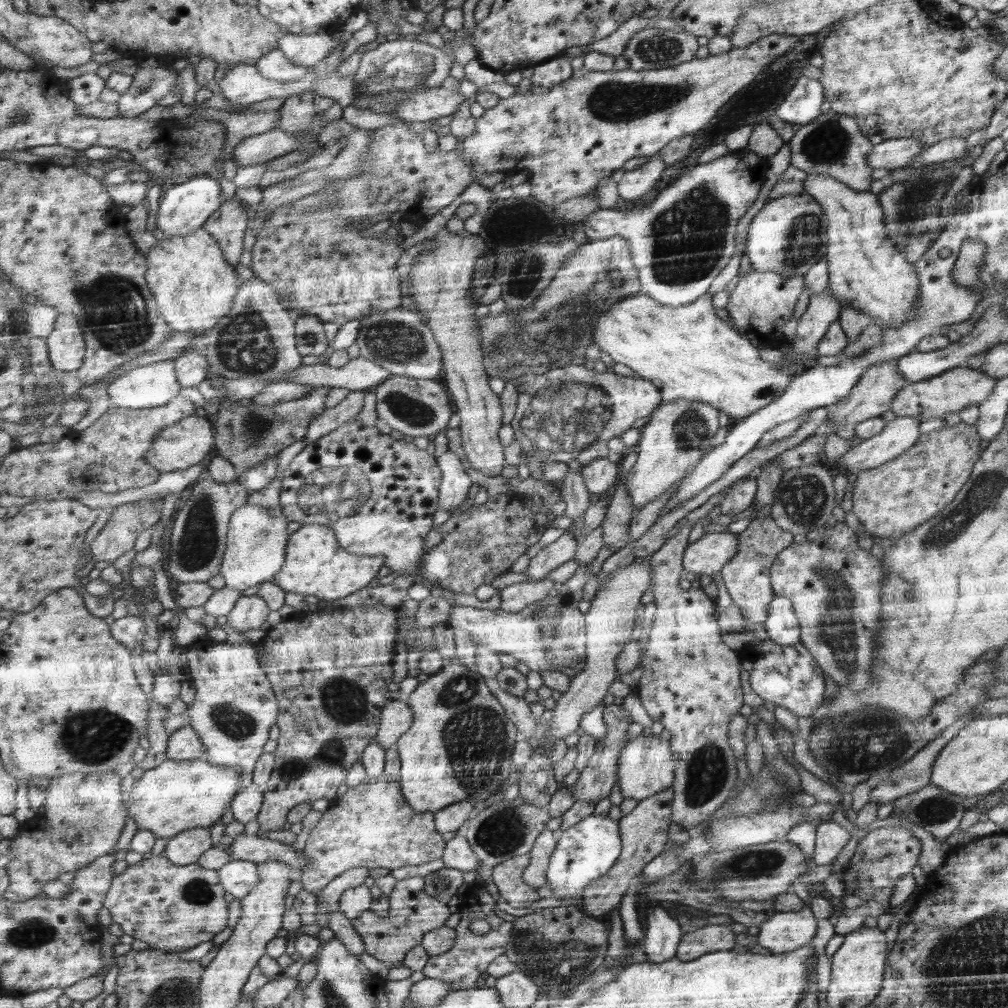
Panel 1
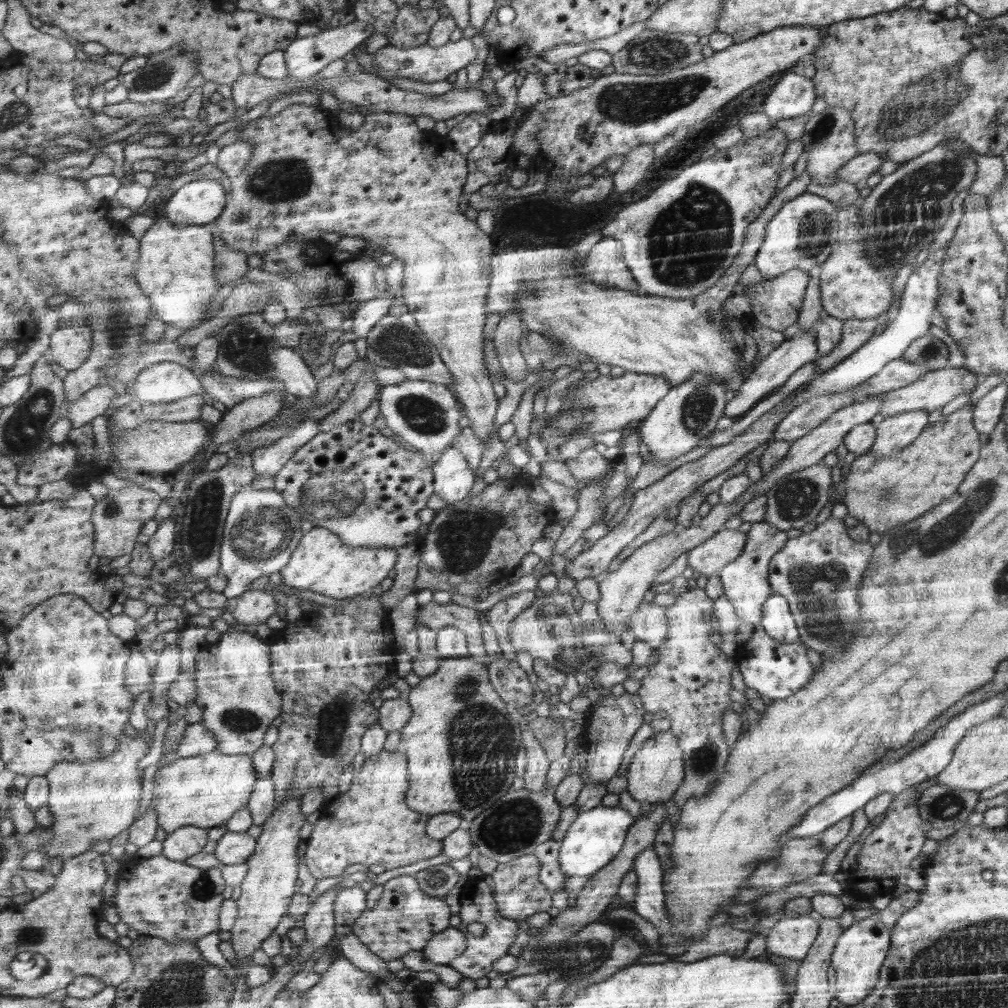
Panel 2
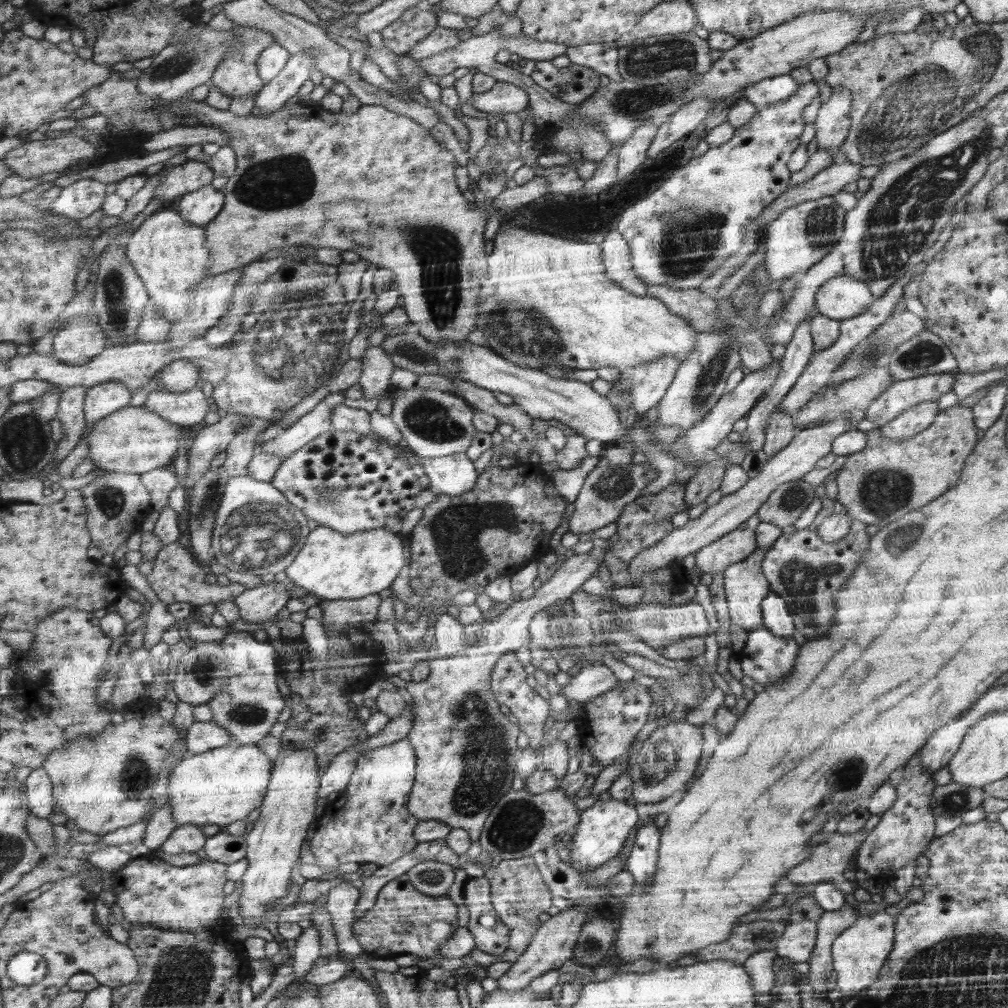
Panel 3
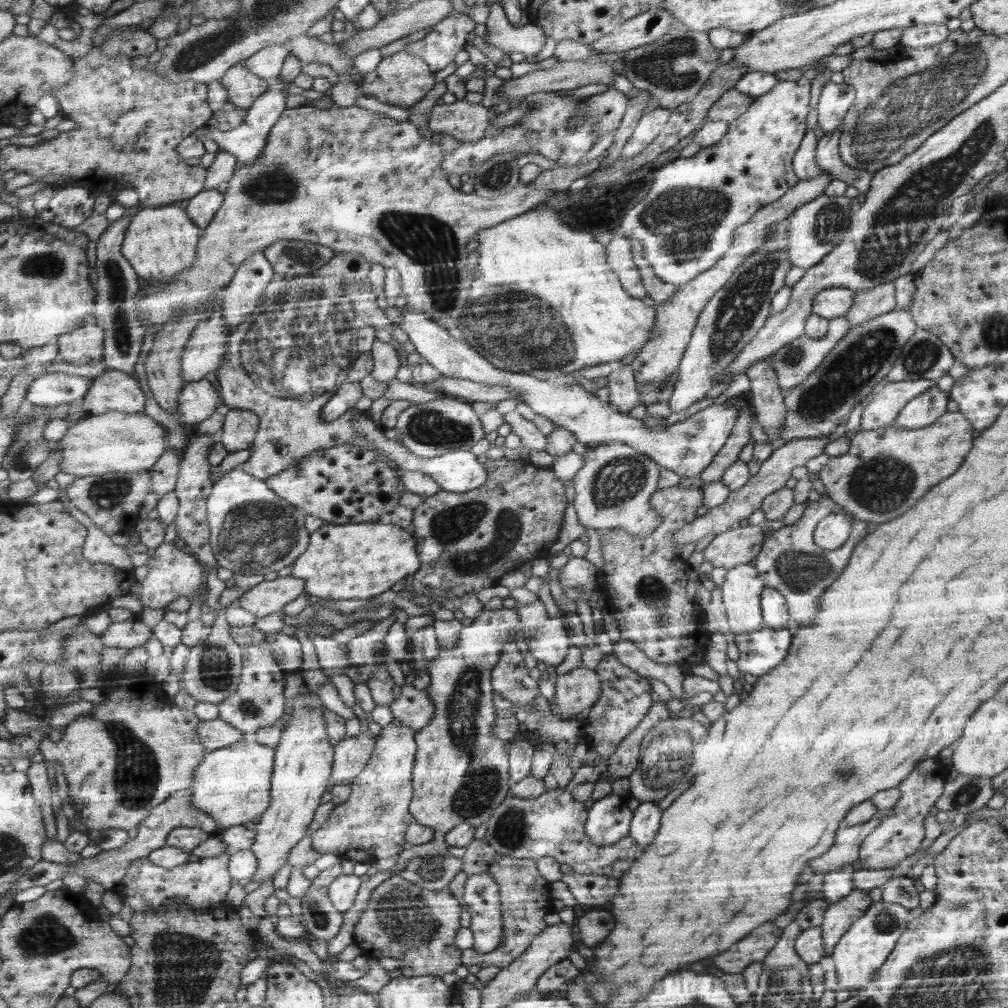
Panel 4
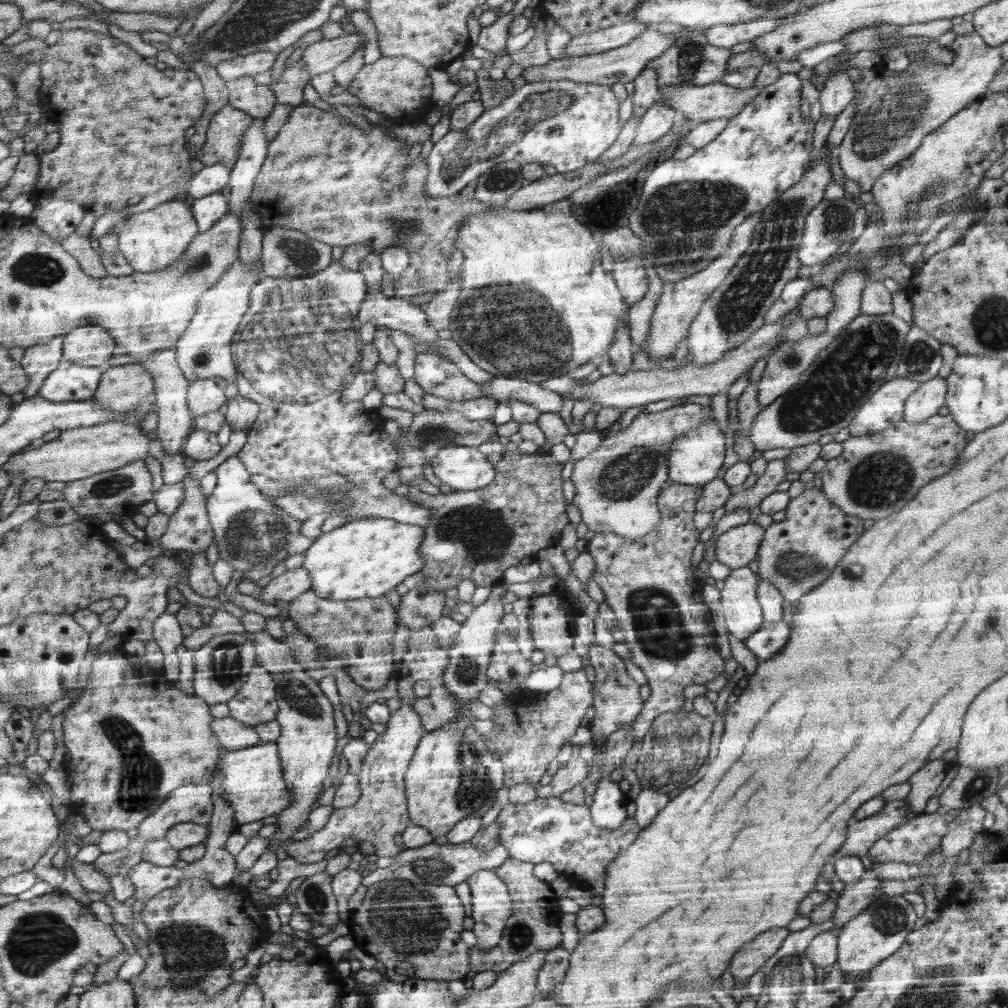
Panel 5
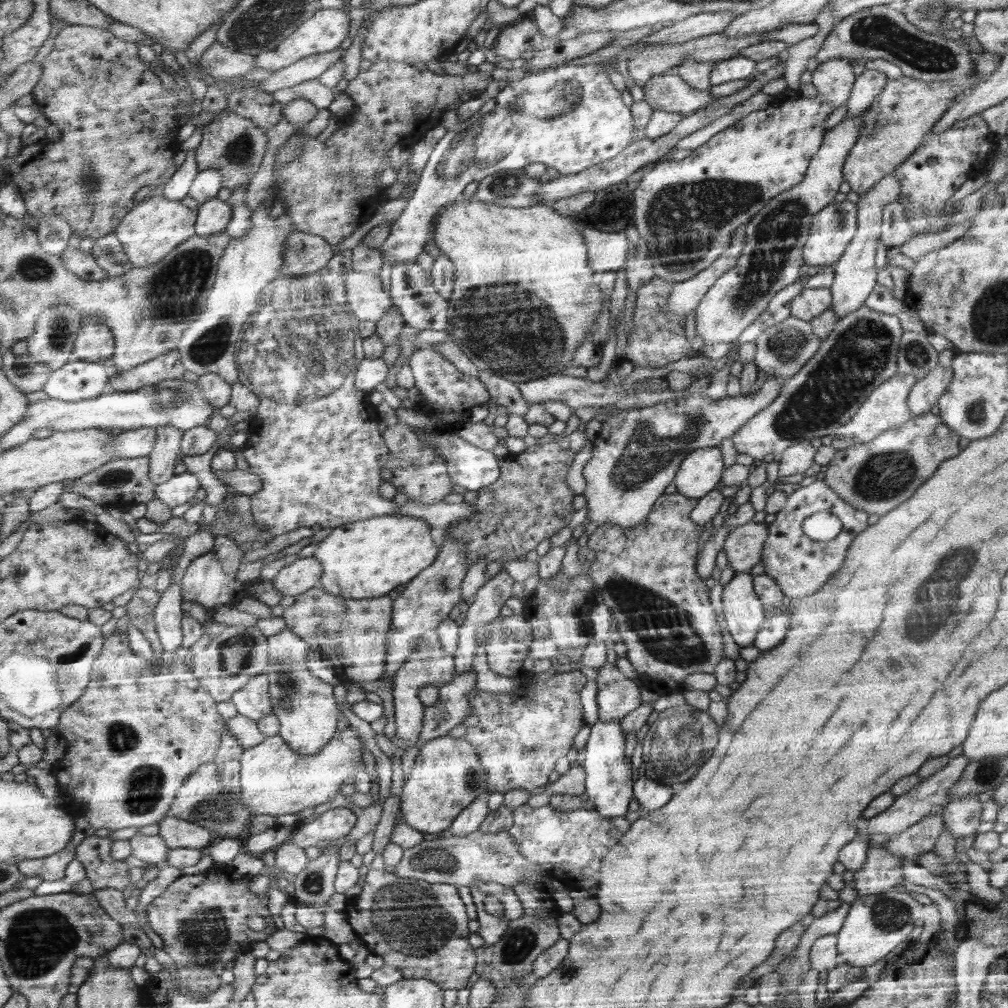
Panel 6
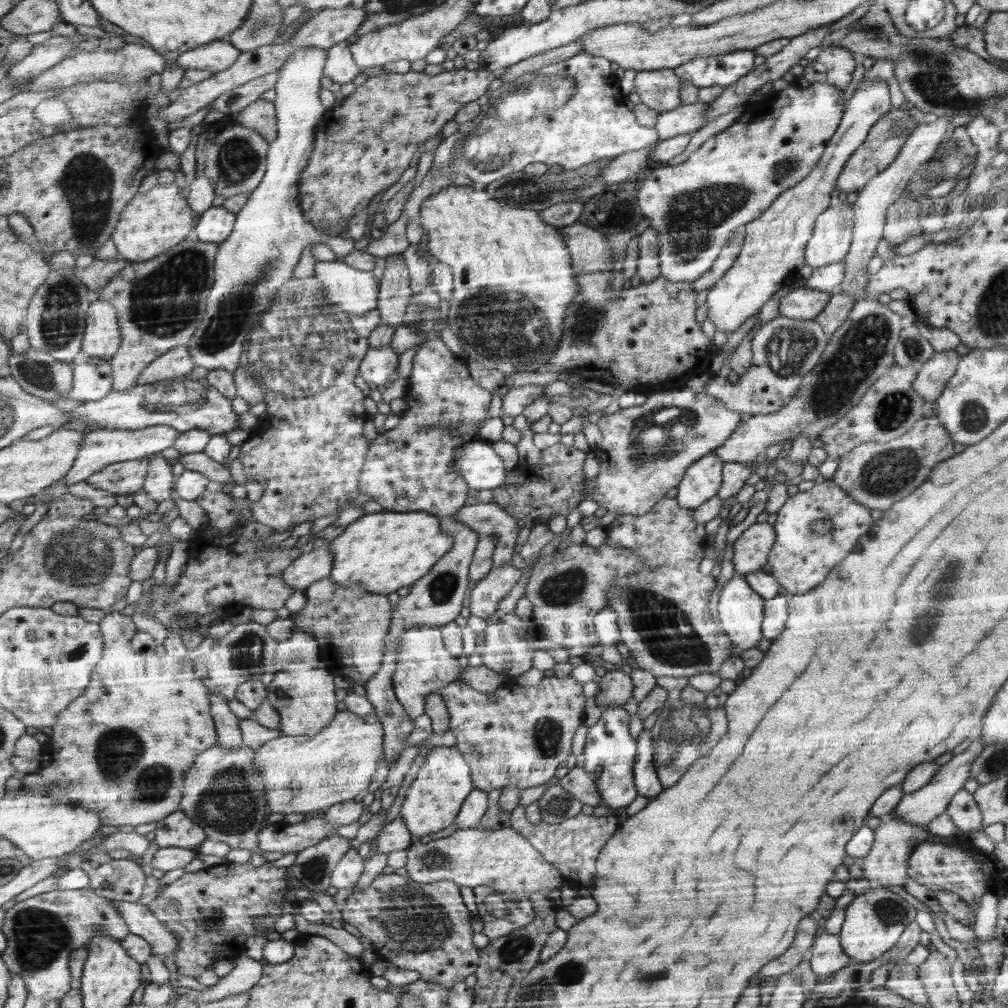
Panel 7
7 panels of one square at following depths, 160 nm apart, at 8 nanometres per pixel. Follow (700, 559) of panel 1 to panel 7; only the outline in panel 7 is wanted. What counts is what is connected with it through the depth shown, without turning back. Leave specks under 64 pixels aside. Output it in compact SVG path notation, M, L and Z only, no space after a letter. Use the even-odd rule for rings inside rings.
M756 521L737 536L733 563L736 574L753 573L767 563L774 546L776 531L773 525Z

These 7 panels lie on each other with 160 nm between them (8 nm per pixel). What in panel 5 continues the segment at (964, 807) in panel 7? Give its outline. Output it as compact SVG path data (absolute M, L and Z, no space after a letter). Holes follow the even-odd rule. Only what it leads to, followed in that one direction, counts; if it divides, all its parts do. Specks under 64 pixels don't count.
M979 805L957 810L957 816L947 824L947 834L942 838L942 858L963 854L974 843L974 837L982 833L983 820L987 812Z

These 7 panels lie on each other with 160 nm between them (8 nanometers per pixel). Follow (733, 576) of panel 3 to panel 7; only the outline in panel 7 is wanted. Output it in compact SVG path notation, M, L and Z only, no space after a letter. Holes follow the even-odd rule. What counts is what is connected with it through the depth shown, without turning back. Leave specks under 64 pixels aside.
M736 574L719 591L716 601L716 612L719 616L721 628L726 631L728 638L733 639L736 650L740 652L749 648L756 648L756 644L762 640L763 630L760 624L763 624L762 618L765 618L765 608L762 608L761 596L749 585L749 581L742 574Z

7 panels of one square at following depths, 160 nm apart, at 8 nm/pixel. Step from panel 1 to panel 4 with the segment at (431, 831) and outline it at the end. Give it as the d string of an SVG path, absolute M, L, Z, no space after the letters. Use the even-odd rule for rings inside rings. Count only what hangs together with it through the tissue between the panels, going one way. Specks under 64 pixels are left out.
M390 723L381 728L377 736L369 761L362 772L353 778L352 793L344 804L334 808L325 824L312 835L312 851L334 853L341 859L352 859L357 862L371 863L380 859L396 857L402 853L404 832L412 825L412 816L408 812L408 804L413 799L413 770L416 762L416 731L402 723Z

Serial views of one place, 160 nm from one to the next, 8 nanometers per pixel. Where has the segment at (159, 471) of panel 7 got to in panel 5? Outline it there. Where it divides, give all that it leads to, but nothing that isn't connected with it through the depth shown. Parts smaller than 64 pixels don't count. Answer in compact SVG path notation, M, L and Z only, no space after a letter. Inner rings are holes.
M176 346L168 347L165 350L158 350L152 353L144 361L137 361L134 358L124 355L115 355L110 360L112 367L124 366L126 364L141 364L150 372L156 380L155 404L158 406L156 412L158 415L157 427L153 433L166 455L174 455L182 451L185 438L190 434L193 428L193 417L187 406L187 391L191 384L182 373L176 362Z

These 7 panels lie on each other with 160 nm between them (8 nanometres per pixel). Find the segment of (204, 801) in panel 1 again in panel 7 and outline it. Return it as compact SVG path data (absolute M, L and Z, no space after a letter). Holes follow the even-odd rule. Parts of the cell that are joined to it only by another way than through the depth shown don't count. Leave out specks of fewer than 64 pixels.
M344 710L313 737L281 735L256 749L253 765L263 776L269 812L323 812L366 790L383 758L380 721L375 713L360 716Z

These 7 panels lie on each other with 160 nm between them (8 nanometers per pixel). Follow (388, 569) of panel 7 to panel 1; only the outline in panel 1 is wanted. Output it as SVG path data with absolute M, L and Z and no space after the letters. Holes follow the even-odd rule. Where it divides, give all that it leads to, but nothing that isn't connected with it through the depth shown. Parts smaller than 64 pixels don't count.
M306 523L289 537L285 564L272 581L285 591L312 594L331 602L364 589L376 578L382 566L382 555L368 556L349 552L340 545L330 527L322 526L321 523Z

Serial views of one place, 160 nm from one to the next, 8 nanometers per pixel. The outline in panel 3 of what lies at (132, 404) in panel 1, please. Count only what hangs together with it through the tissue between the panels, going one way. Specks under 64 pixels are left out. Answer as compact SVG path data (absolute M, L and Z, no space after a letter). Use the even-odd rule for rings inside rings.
M178 360L158 372L156 380L162 392L182 394L201 384L200 368L188 360Z

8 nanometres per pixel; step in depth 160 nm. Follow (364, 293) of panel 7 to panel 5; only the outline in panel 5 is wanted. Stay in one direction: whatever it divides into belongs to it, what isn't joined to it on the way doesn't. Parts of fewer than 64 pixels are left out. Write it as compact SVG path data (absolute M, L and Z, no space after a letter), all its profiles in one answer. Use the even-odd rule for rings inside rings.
M382 292L370 293L358 314L361 324L373 323L394 331L402 331L416 338L416 344L428 344L438 340L438 331L428 325L428 317L418 305L405 298L386 297Z

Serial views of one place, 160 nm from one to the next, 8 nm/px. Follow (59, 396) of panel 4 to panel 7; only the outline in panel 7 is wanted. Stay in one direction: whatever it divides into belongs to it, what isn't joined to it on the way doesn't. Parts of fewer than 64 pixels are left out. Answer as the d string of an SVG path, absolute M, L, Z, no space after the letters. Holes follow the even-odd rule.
M107 360L106 364L100 364L100 366L87 363L75 368L74 391L66 398L79 402L102 401L113 393L113 388L114 368L112 368L112 364L109 360Z

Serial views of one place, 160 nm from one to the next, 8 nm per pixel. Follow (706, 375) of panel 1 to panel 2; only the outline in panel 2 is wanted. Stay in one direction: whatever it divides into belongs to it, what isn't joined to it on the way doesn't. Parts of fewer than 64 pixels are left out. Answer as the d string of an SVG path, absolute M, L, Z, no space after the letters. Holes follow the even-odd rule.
M804 171L802 174L800 174L800 176L794 177L784 188L781 188L776 194L774 194L772 200L769 201L769 204L765 206L764 212L761 214L761 216L758 217L757 220L754 221L753 224L749 226L749 232L747 234L745 246L741 250L741 253L736 257L736 260L733 262L733 264L729 266L728 270L726 270L726 274L724 274L721 277L721 280L716 282L716 284L714 284L714 286L712 286L712 288L710 288L709 290L706 290L706 292L698 295L696 297L692 297L691 299L686 299L686 298L684 298L684 299L673 299L673 298L668 298L668 297L659 297L659 296L654 296L654 295L648 295L648 294L645 294L641 291L635 292L635 291L622 290L619 287L602 287L599 283L594 283L592 280L590 280L590 282L588 282L588 279L582 280L582 278L584 278L584 276L582 276L582 270L578 270L578 268L576 268L574 266L573 260L572 260L572 262L570 262L570 268L568 268L568 270L564 270L563 265L564 265L564 263L566 263L566 258L564 258L563 254L565 254L565 249L566 248L558 248L558 246L541 246L541 247L528 247L528 248L526 248L525 246L507 246L507 247L501 248L500 251L498 251L498 253L496 253L493 256L493 270L506 270L506 272L493 272L493 274L492 274L493 281L490 282L489 300L487 302L487 307L490 311L490 314L498 314L498 315L500 315L500 317L502 317L503 315L506 315L506 313L508 313L508 311L511 310L511 308L513 308L514 302L518 302L517 312L520 313L520 318L522 319L522 323L523 323L522 338L524 338L524 342L522 343L521 349L522 349L523 355L526 359L526 370L528 370L528 372L530 372L530 375L533 375L533 374L536 374L536 373L539 373L539 372L542 373L542 371L544 371L544 370L550 370L550 371L554 372L560 366L566 366L566 365L570 364L570 361L573 358L575 358L575 359L578 359L578 360L583 359L585 361L587 361L587 360L588 361L593 361L594 363L597 363L598 366L599 366L599 364L607 364L611 367L618 366L618 367L623 368L623 369L625 369L626 371L629 371L629 372L640 373L640 374L649 374L649 375L654 375L654 376L662 376L662 378L666 378L666 380L668 380L668 384L670 384L671 387L682 385L684 382L686 382L687 380L692 378L694 376L694 373L708 373L708 376L710 376L710 378L712 378L712 380L718 380L718 382L722 382L722 384L724 384L724 386L726 386L726 390L730 390L730 394L734 394L734 396L736 396L736 394L741 392L741 389L743 388L743 385L745 384L746 379L743 377L742 373L747 372L747 368L741 369L739 367L738 353L741 352L741 354L742 354L743 351L740 348L738 348L738 346L736 345L736 342L734 342L734 340L733 340L733 336L730 336L730 334L726 334L725 328L723 328L723 320L727 319L727 317L726 317L726 315L724 315L722 313L720 308L724 305L725 300L728 297L730 297L732 294L734 294L733 293L734 286L736 286L736 284L738 282L738 279L740 278L740 275L742 274L742 272L744 272L744 270L746 270L746 267L750 266L750 264L753 264L753 262L756 260L756 256L758 254L758 249L761 248L762 243L765 240L765 228L767 227L767 224L770 222L770 220L772 220L774 218L774 216L777 215L777 212L782 208L782 206L784 206L784 204L786 204L787 202L790 202L791 200L794 200L794 198L796 198L797 196L800 196L801 194L804 194L806 192L806 188L807 188L808 184L810 184L810 183L811 183L810 175L806 171ZM523 284L525 286L533 286L533 288L535 288L532 292L526 291L526 298L524 298L524 294L522 294L522 292L520 292L520 288L521 288L521 286L523 286ZM542 337L550 338L550 341L556 341L556 343L560 343L560 345L564 345L564 347L568 347L568 349L572 349L573 358L571 358L568 355L560 356L560 357L557 357L557 358L554 358L554 356L546 356L546 352L542 352L542 349L540 349L540 350L537 349L537 347L540 346L543 342L541 340Z

